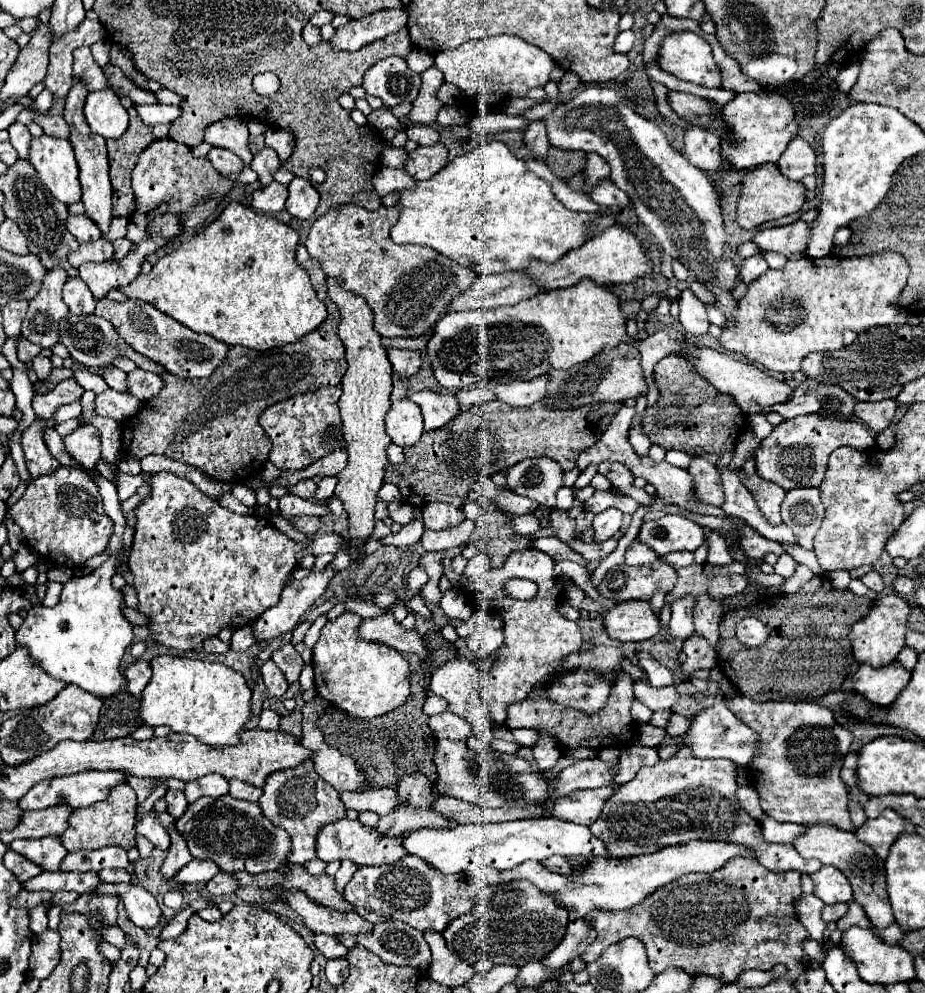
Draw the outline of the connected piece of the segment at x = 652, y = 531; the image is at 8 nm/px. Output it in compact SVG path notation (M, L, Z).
M667 514L659 520L645 522L639 530L639 538L651 546L657 556L665 556L675 550L697 550L705 542L705 532L697 522L685 516Z

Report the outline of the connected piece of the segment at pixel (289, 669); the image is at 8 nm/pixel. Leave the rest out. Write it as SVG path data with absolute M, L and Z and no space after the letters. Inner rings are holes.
M287 644L281 650L277 650L271 656L271 660L281 668L281 672L283 672L283 676L285 676L285 680L289 684L297 682L297 678L301 674L301 668L303 668L303 658L297 654L297 650L293 650L291 644Z

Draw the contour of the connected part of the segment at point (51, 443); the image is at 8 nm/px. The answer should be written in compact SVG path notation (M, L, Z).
M45 426L45 428L43 428L43 440L45 440L49 452L51 452L63 466L75 466L75 468L77 468L77 464L67 456L67 450L65 450L65 446L63 446L63 438L57 434L55 428Z

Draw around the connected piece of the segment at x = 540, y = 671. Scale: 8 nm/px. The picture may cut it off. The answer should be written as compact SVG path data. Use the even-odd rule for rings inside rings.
M525 548L511 552L501 568L489 570L481 576L471 576L463 594L471 600L489 600L493 602L499 618L503 620L505 640L497 650L497 660L489 672L485 700L489 704L491 716L497 724L503 724L507 718L507 706L521 702L535 688L537 682L545 680L547 674L555 672L563 660L579 652L583 638L575 622L567 620L559 608L563 604L563 594L557 590L557 576L553 574L553 558L541 550ZM511 578L527 578L537 584L537 594L531 600L513 600L503 592L503 584Z

